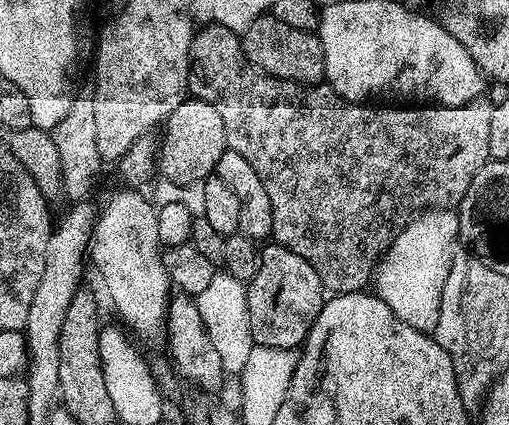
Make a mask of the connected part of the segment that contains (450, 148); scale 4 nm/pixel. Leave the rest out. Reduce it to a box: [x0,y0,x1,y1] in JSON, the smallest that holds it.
[188,23,493,295]

